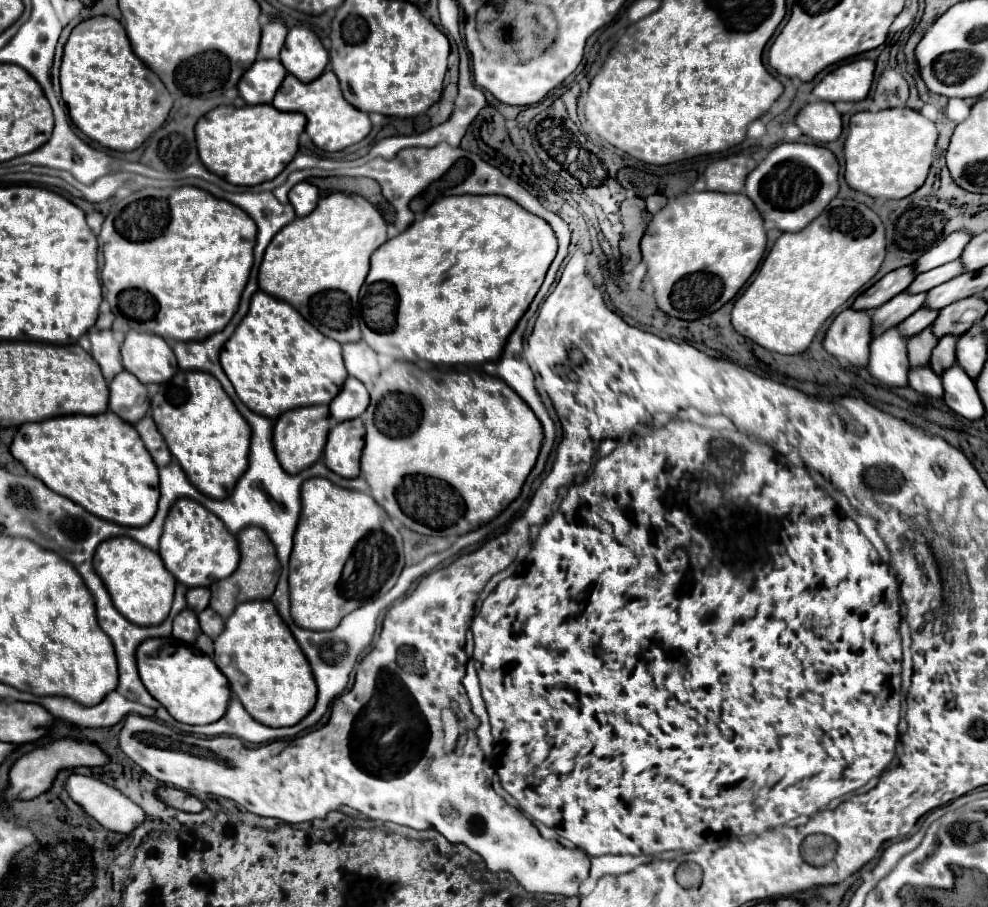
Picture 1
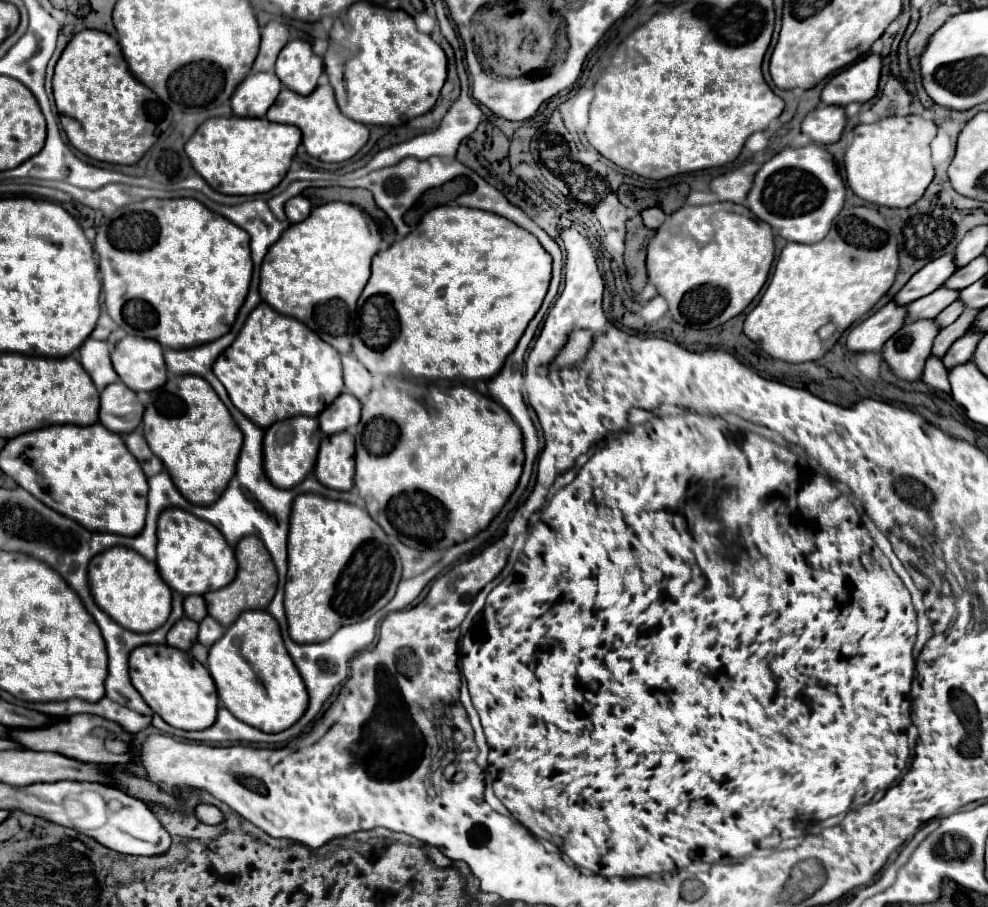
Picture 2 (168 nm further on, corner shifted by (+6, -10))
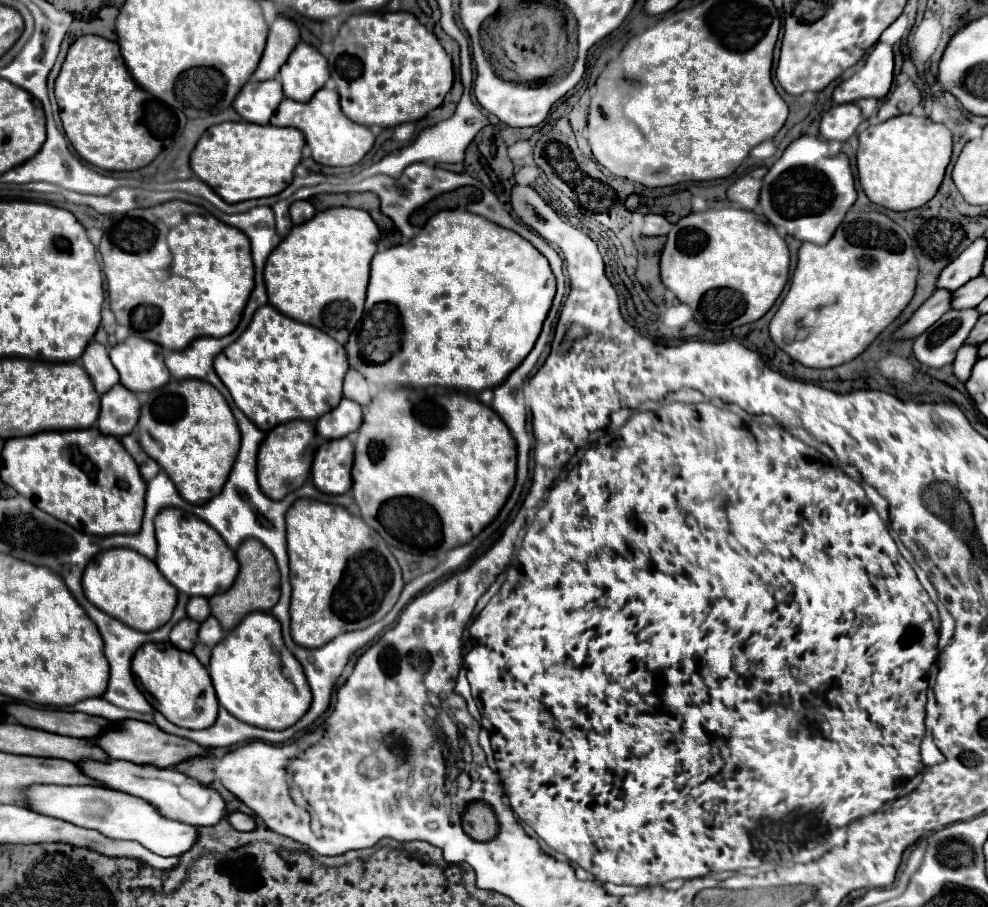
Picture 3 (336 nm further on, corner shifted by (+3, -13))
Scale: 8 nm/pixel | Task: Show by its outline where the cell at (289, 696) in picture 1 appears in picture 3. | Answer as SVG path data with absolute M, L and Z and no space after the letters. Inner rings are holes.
M269 612L247 614L243 622L223 638L223 644L213 648L209 674L219 704L235 718L257 728L285 730L311 706L311 690L307 688L301 664L283 644L281 624Z

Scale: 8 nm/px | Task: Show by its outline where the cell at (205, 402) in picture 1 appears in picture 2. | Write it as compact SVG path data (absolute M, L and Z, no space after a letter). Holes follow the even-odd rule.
M174 375L160 389L150 393L150 403L146 405L142 417L142 433L148 441L152 453L160 457L166 471L170 473L176 489L194 505L212 505L220 493L226 489L228 481L236 471L238 453L242 449L242 431L234 423L226 405L220 401L216 391L196 375Z

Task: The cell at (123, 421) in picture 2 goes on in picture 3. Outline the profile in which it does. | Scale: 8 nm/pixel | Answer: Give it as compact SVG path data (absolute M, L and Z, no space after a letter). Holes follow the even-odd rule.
M115 384L103 398L101 398L101 412L97 418L97 428L103 434L123 438L127 436L139 422L141 404L135 392Z

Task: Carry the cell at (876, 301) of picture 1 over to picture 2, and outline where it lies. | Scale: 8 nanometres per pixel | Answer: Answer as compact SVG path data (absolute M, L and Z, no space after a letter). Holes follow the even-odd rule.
M944 255L922 267L908 283L906 287L896 295L898 305L908 305L944 285L952 273L958 271L958 265L954 263L954 255Z

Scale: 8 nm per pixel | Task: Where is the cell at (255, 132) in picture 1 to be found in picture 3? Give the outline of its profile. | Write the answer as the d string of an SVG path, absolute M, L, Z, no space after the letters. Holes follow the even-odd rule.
M221 122L211 126L197 142L195 150L191 152L191 168L197 178L209 184L225 202L235 204L251 198L265 198L275 196L285 190L293 180L293 170L301 160L301 150L305 146L305 138L295 128L277 128L277 126L261 126L251 122Z

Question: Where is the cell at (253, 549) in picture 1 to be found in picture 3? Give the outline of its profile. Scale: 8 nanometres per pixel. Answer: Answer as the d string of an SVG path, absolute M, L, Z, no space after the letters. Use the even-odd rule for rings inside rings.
M253 538L245 540L241 544L241 548L237 550L237 560L241 564L241 570L239 570L239 576L237 576L235 584L227 592L209 598L213 616L219 620L221 628L225 632L235 628L249 612L257 612L257 610L269 612L281 596L281 586L279 586L281 584L281 574L279 574L277 562L275 562L273 554L259 540L253 540Z

